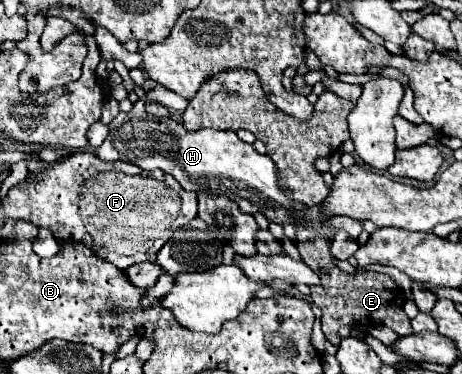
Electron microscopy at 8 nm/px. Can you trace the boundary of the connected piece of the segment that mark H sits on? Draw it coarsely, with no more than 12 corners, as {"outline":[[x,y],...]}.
{"outline":[[143,100],[111,120],[103,160],[159,168],[243,212],[333,230],[291,200],[275,162],[235,132],[189,132]]}

